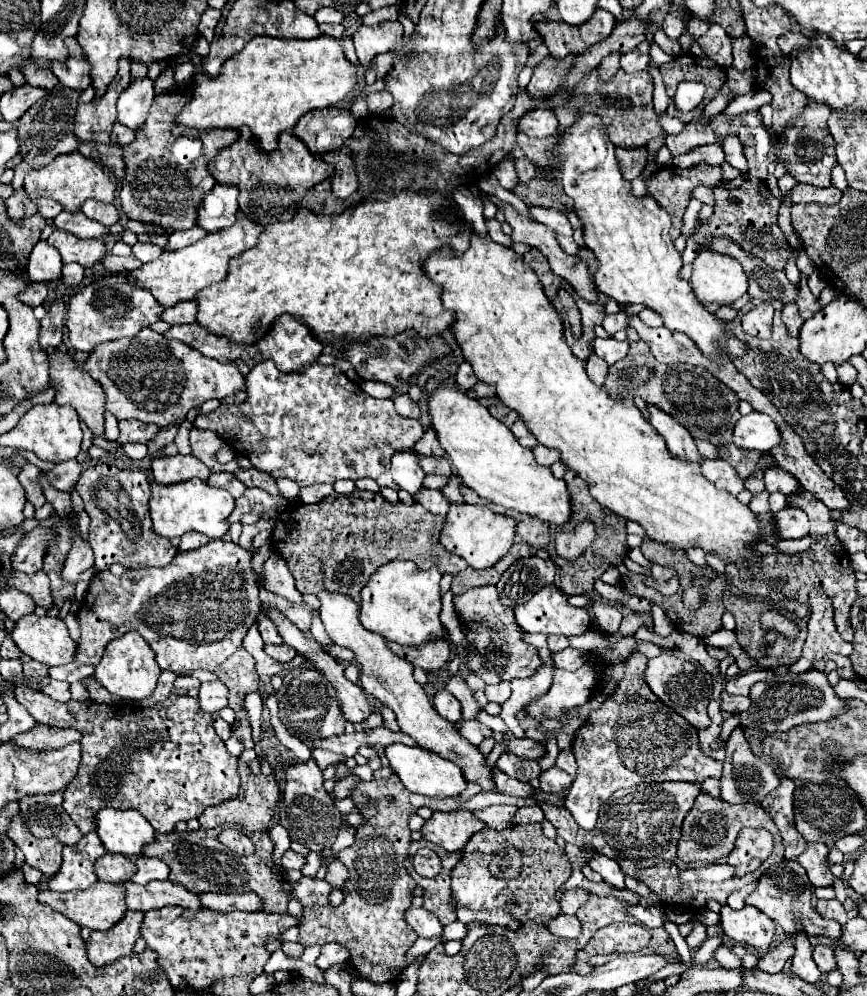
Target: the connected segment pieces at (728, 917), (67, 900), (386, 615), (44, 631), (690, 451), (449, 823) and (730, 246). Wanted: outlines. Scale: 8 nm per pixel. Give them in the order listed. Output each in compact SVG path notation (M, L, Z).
M724 905L720 917L722 917L720 925L730 939L738 943L748 943L758 951L760 959L768 955L770 943L776 935L776 925L768 915L760 913L750 905L742 907L740 911L734 911L728 905Z
M98 881L96 885L92 885L86 891L68 891L68 893L54 893L54 891L40 891L40 903L52 907L54 911L62 913L64 917L76 921L80 927L88 927L88 929L98 929L98 931L106 931L110 927L114 927L118 921L124 919L128 907L126 907L126 887L124 885L112 885L112 883L104 883Z
M390 561L376 569L370 581L360 591L360 623L364 629L382 635L386 641L396 641L400 645L420 645L428 639L446 637L442 623L438 619L440 601L440 571L436 567L422 571L412 561Z
M34 613L18 619L10 637L24 655L46 665L70 663L78 649L64 621L56 617L36 617Z
M648 405L648 409L650 409L650 423L664 437L672 457L682 459L682 461L700 463L702 457L700 457L696 443L694 443L692 435L688 433L688 429L684 429L672 415L660 411L658 407Z
M434 811L422 827L422 839L440 845L446 851L460 851L480 829L484 829L484 823L472 811Z
M714 239L712 249L736 259L744 267L744 273L748 275L748 295L752 299L760 301L778 299L782 303L796 303L798 285L790 283L784 271L770 269L764 261L760 261L752 253L742 251L740 245L728 239Z

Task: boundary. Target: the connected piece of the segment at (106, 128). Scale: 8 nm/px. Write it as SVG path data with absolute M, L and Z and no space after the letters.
M120 61L120 71L108 85L104 97L100 97L98 103L78 105L72 129L78 141L108 143L116 123L116 101L120 93L128 87L128 83L130 83L130 61Z

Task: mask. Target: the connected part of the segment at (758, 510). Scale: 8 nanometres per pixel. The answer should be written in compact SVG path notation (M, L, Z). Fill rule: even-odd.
M764 491L764 493L754 495L748 507L750 507L750 509L756 513L756 515L766 515L766 513L770 513L770 505L768 505L768 493Z

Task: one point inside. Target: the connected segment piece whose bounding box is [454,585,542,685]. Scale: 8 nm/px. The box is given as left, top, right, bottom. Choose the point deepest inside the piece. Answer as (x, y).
(499, 654)

